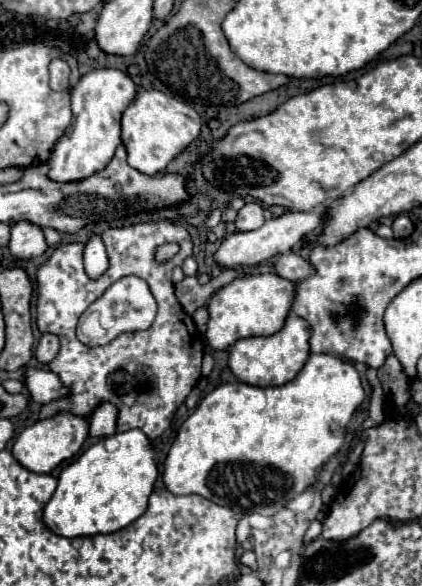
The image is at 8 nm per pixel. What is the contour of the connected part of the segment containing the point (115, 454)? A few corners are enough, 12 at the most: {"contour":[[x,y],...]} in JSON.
{"contour":[[142,430],[90,446],[44,508],[66,538],[112,534],[148,508]]}

